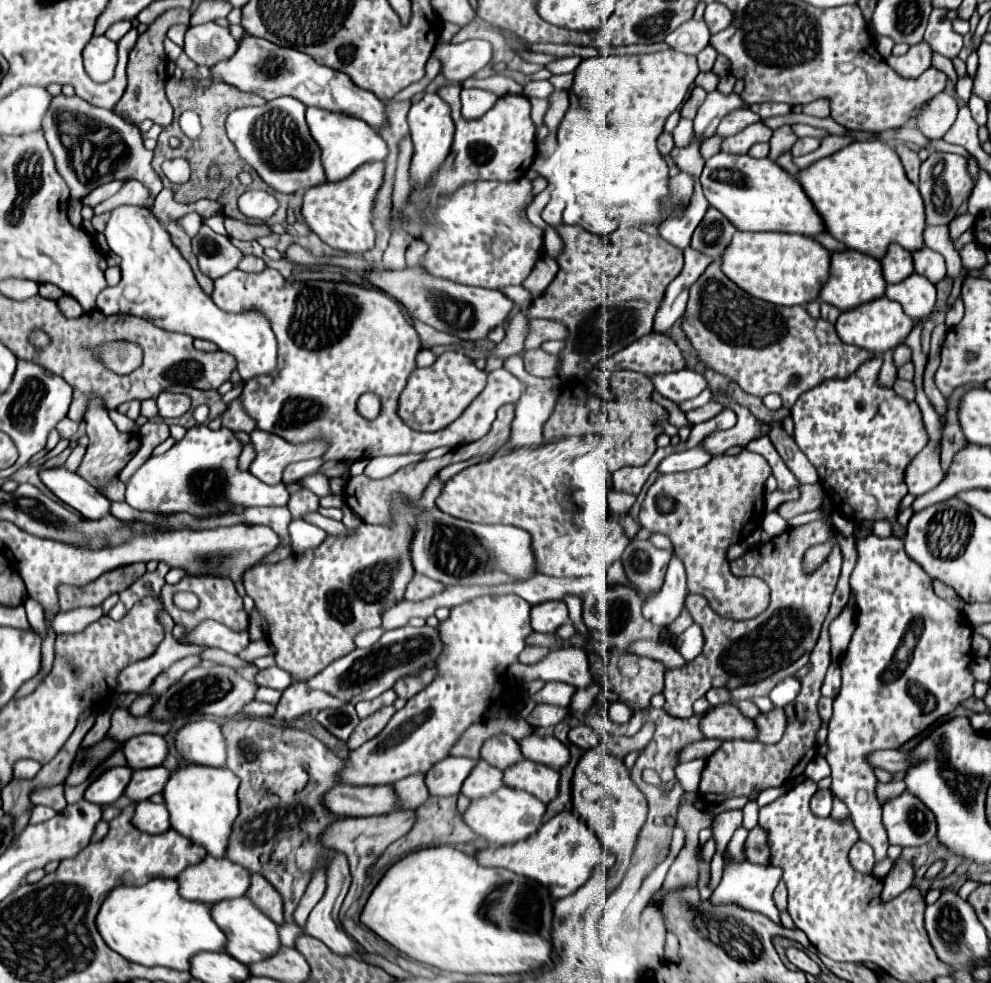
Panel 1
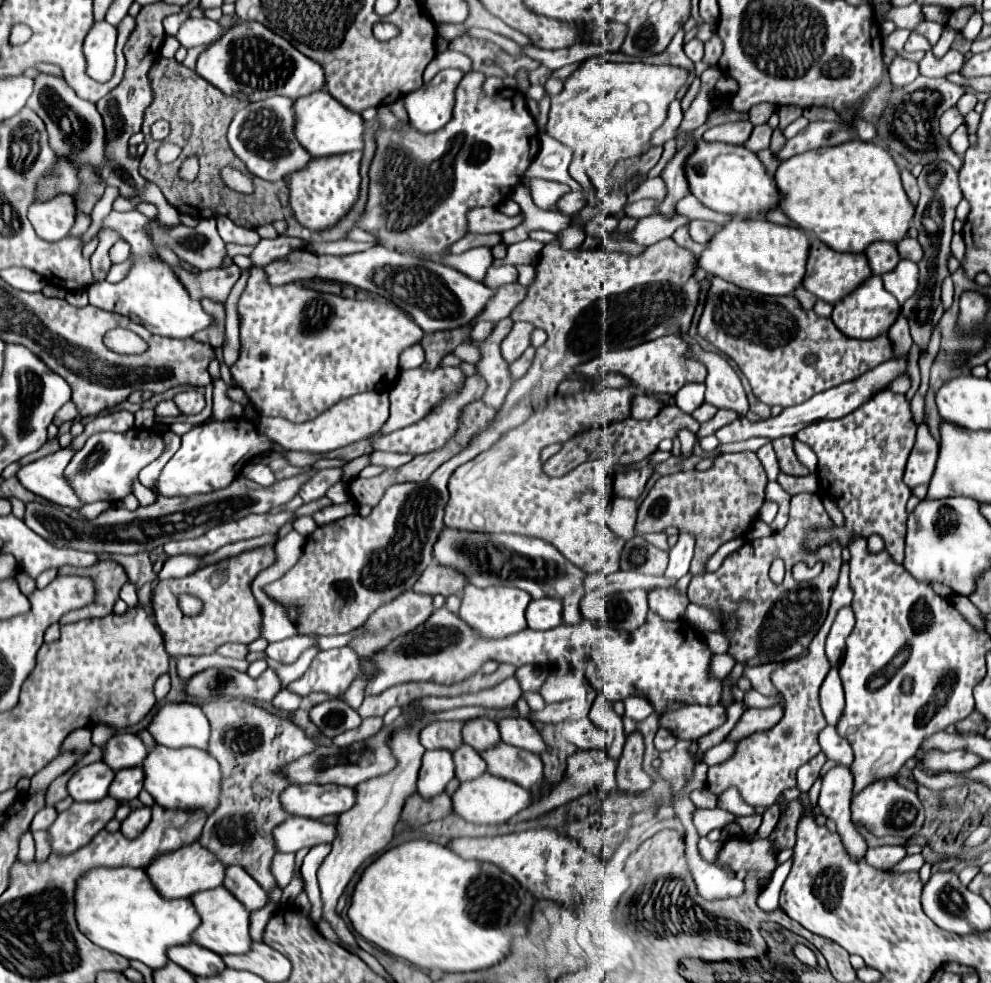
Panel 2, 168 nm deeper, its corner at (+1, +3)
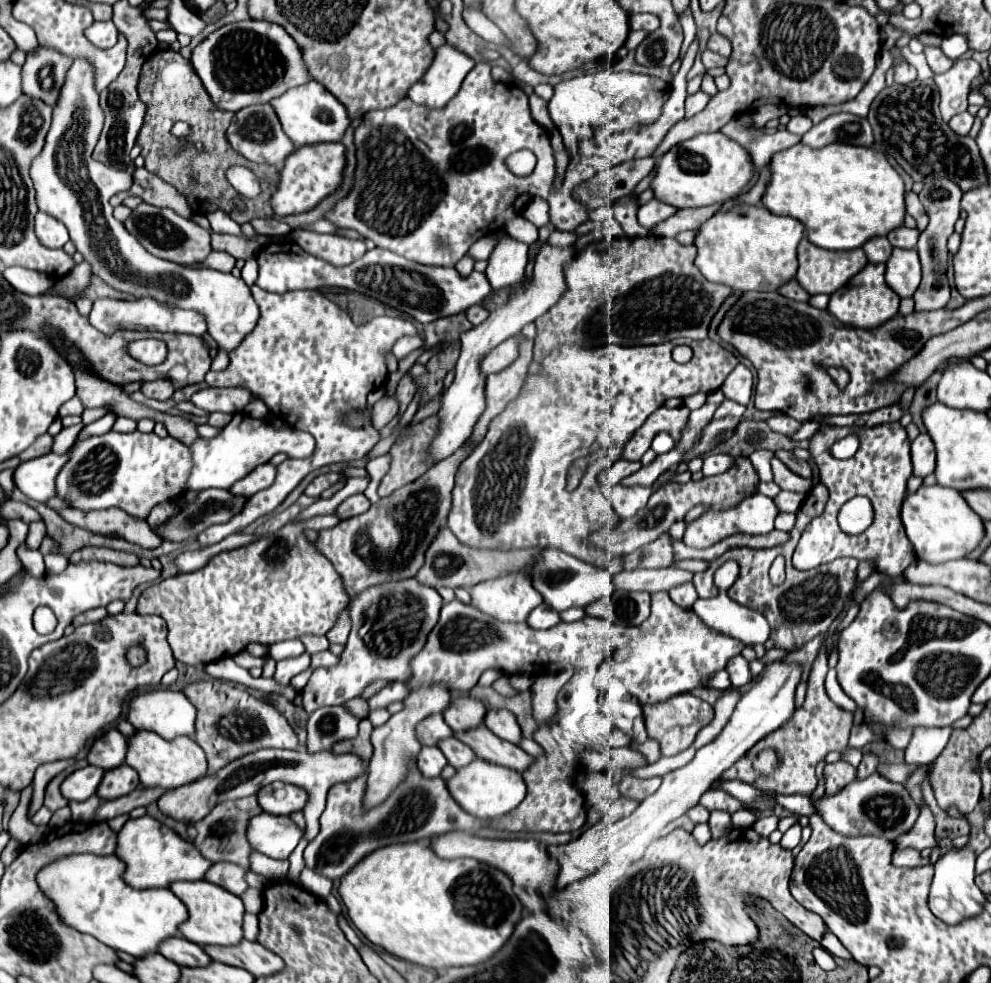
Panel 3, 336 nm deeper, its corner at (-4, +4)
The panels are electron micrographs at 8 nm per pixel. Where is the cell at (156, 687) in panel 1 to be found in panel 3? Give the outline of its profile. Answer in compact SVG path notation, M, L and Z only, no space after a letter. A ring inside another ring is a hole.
M241 651L233 657L233 661L245 669L251 669L251 667L263 667L265 661L267 661L267 655L265 657L253 657L249 651Z

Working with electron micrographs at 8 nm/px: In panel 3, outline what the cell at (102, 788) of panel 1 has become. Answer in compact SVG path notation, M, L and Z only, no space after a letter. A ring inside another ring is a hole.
M87 765L83 769L73 771L63 783L61 783L61 793L67 801L87 801L91 795L95 795L97 785L101 783L103 769Z

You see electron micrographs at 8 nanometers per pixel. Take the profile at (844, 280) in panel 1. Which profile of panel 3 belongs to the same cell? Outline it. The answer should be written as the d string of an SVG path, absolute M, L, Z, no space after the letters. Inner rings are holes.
M803 239L797 247L797 259L799 259L799 269L795 273L795 279L799 281L799 285L809 293L809 295L817 295L817 293L835 293L839 287L843 287L853 275L857 275L865 265L867 265L867 257L863 253L863 249L855 249L855 251L829 251L829 249L821 249L813 243L809 243L807 239Z

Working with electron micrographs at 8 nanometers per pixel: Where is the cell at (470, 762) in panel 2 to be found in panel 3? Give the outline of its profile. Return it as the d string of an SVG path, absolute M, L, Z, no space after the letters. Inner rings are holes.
M449 737L449 739L441 739L437 743L437 747L441 749L441 753L445 755L447 763L451 763L455 769L461 769L465 767L467 763L471 763L475 759L475 753L465 745L461 743L459 739L455 737Z

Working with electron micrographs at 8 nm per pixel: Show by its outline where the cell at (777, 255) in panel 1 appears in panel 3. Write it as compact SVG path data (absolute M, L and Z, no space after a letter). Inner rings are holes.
M735 203L729 211L719 211L711 219L707 219L695 233L695 267L703 273L703 277L711 283L723 283L735 291L777 291L783 283L787 283L797 273L797 245L805 235L805 227L801 221L785 215L773 215L761 205Z

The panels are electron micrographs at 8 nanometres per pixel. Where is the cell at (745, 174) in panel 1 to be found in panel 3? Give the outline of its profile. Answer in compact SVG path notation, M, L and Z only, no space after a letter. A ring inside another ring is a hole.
M709 131L705 135L695 135L683 143L671 147L655 165L655 175L651 179L653 197L673 205L683 207L703 207L735 197L753 177L753 163L749 153L731 137L721 131Z

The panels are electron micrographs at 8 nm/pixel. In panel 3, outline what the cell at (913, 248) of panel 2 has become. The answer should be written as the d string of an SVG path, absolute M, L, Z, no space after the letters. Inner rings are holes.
M901 225L899 229L891 231L891 233L887 235L887 239L889 239L889 243L891 243L893 247L913 249L913 247L917 245L917 239L919 239L919 231L917 231L917 229L909 229L909 227Z

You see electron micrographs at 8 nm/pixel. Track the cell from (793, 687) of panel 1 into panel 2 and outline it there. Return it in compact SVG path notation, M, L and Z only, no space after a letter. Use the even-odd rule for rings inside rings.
M750 690L744 696L744 704L746 706L772 706L772 704L782 704L782 694L778 692L776 696L762 696L762 694Z

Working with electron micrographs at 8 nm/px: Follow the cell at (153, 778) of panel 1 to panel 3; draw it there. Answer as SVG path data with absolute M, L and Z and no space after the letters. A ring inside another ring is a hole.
M119 765L111 771L105 771L103 783L99 783L99 791L95 791L95 795L103 801L111 801L115 797L131 793L133 789L137 789L137 785L139 785L137 771L131 769L129 765Z

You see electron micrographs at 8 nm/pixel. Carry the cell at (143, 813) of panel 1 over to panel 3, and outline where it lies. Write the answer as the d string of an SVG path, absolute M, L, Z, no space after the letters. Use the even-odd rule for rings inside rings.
M143 815L139 819L129 819L119 835L117 835L117 851L115 855L127 863L127 871L123 873L123 881L135 889L151 889L151 887L169 887L173 881L197 881L203 879L205 871L211 867L193 843L181 839L173 829L165 823L159 823L151 815Z

